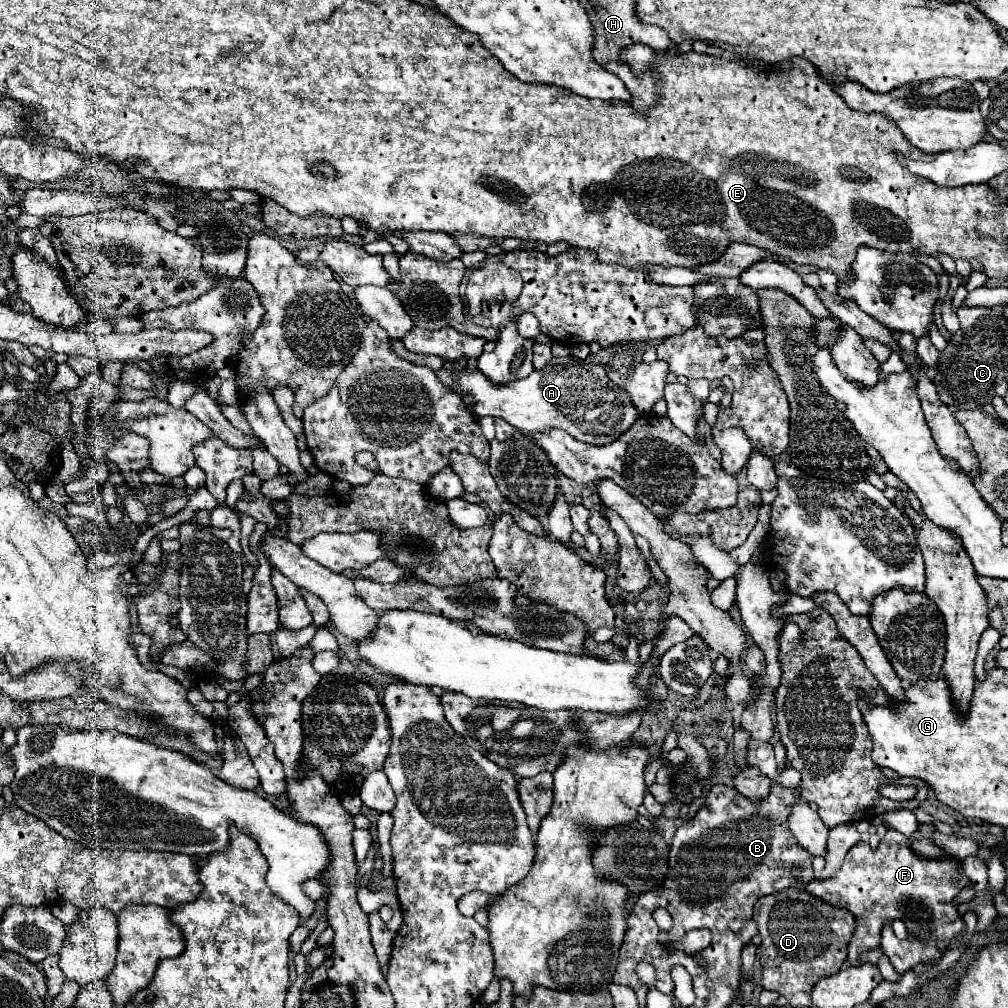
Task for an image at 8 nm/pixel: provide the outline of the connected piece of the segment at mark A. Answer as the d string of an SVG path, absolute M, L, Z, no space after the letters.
M573 355L553 357L543 369L535 369L529 377L503 387L495 387L495 383L491 383L491 379L487 379L479 369L459 369L457 373L453 369L441 367L437 371L437 379L455 395L471 397L473 409L479 417L501 417L525 433L543 433L553 427L567 431L577 441L589 445L607 445L625 433L627 427L637 419L637 409L629 395L609 381L605 369Z

